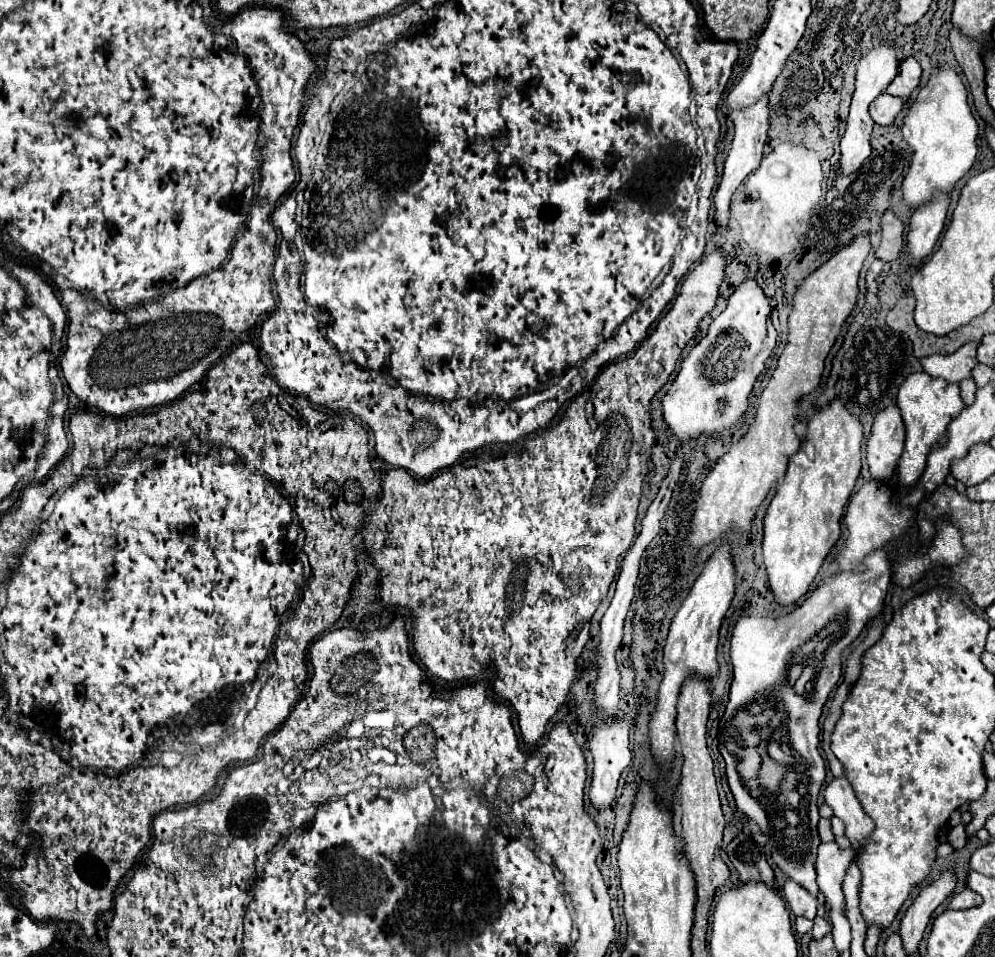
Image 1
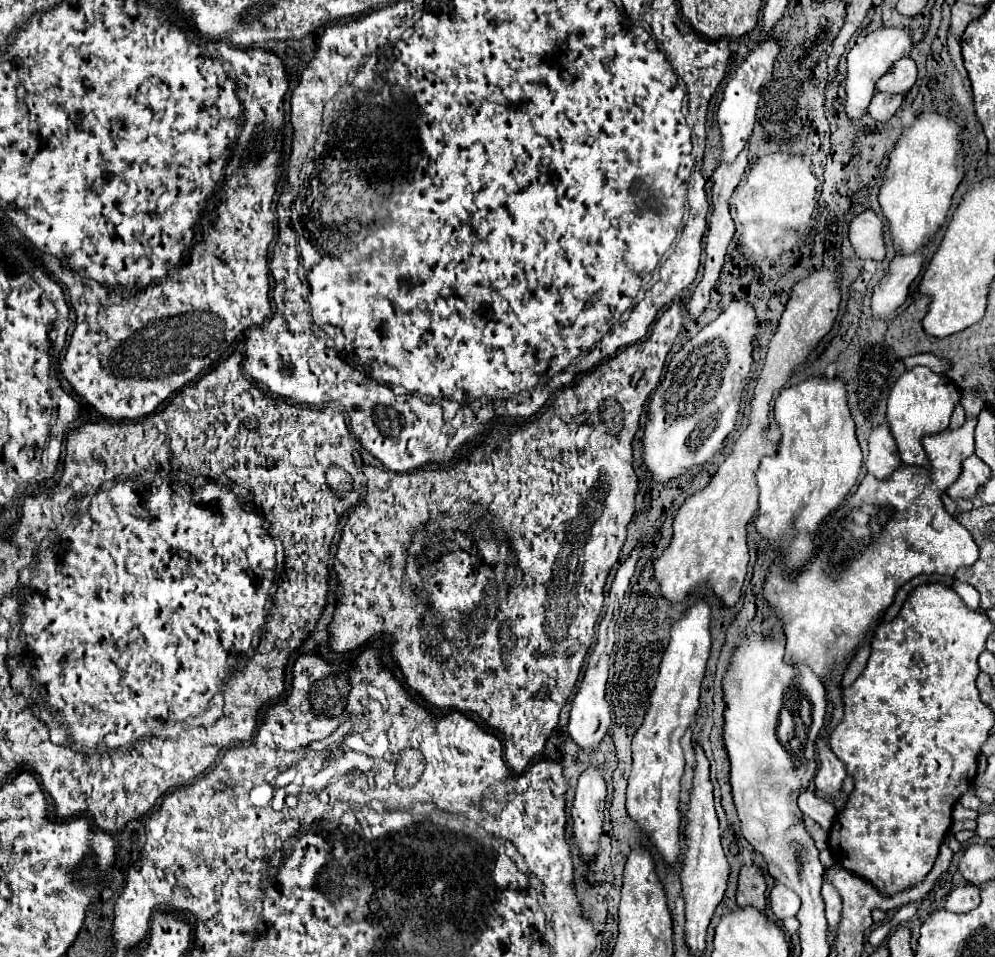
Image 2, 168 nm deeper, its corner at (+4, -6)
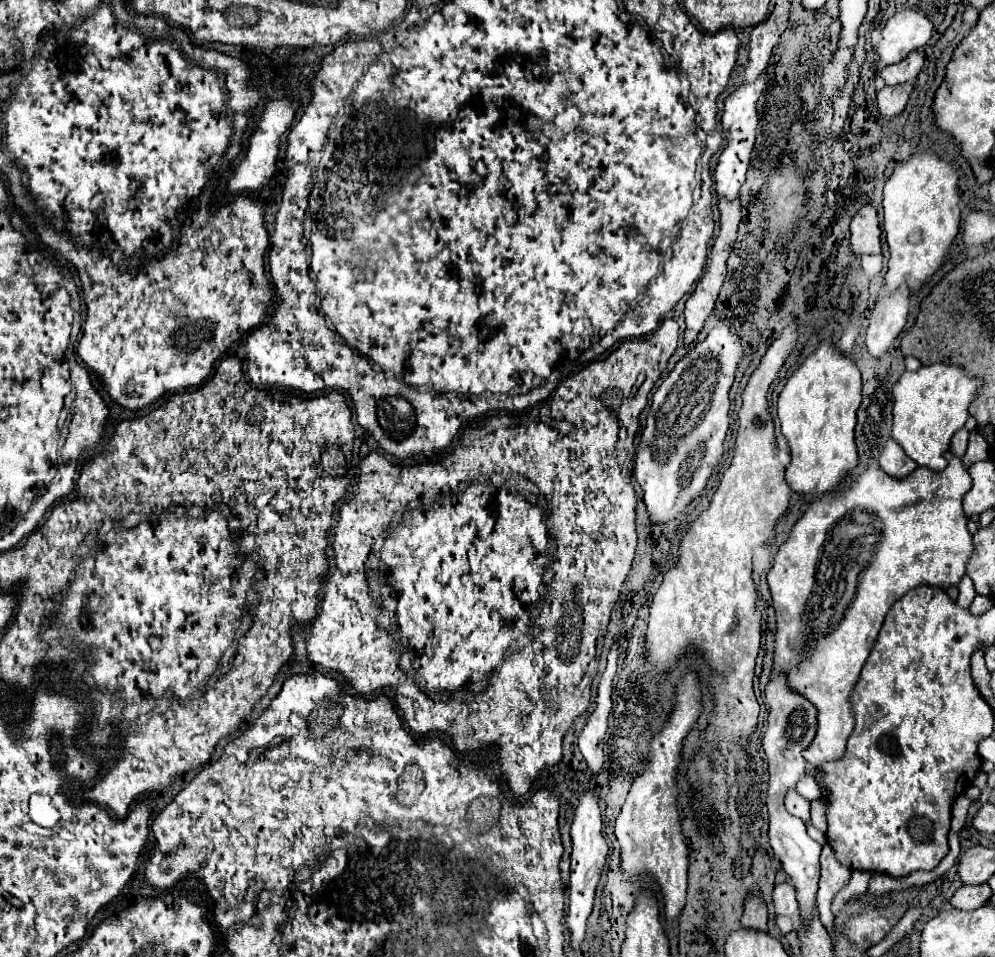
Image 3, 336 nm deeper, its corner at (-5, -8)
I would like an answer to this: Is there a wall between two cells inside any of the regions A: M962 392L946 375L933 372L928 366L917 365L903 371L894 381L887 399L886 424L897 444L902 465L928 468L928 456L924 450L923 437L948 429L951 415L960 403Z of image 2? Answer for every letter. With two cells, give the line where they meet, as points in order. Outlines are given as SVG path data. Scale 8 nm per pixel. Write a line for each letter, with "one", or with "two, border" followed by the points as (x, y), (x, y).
A: one

